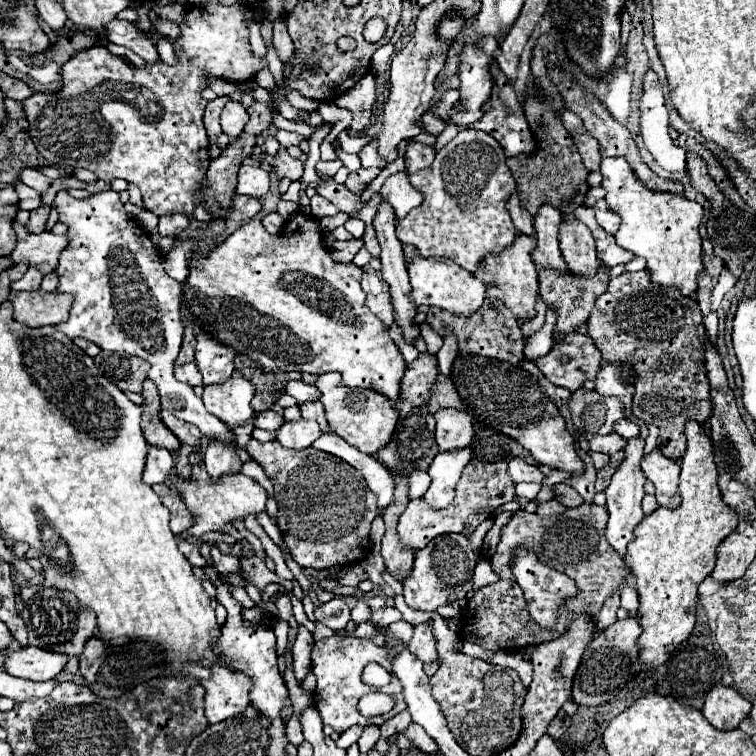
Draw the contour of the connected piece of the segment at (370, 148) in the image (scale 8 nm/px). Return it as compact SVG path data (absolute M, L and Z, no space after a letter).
M372 140L370 144L366 144L362 150L360 150L360 160L362 160L362 166L364 168L370 168L370 166L376 166L376 168L382 168L384 164L380 162L380 156L376 154L376 142Z

